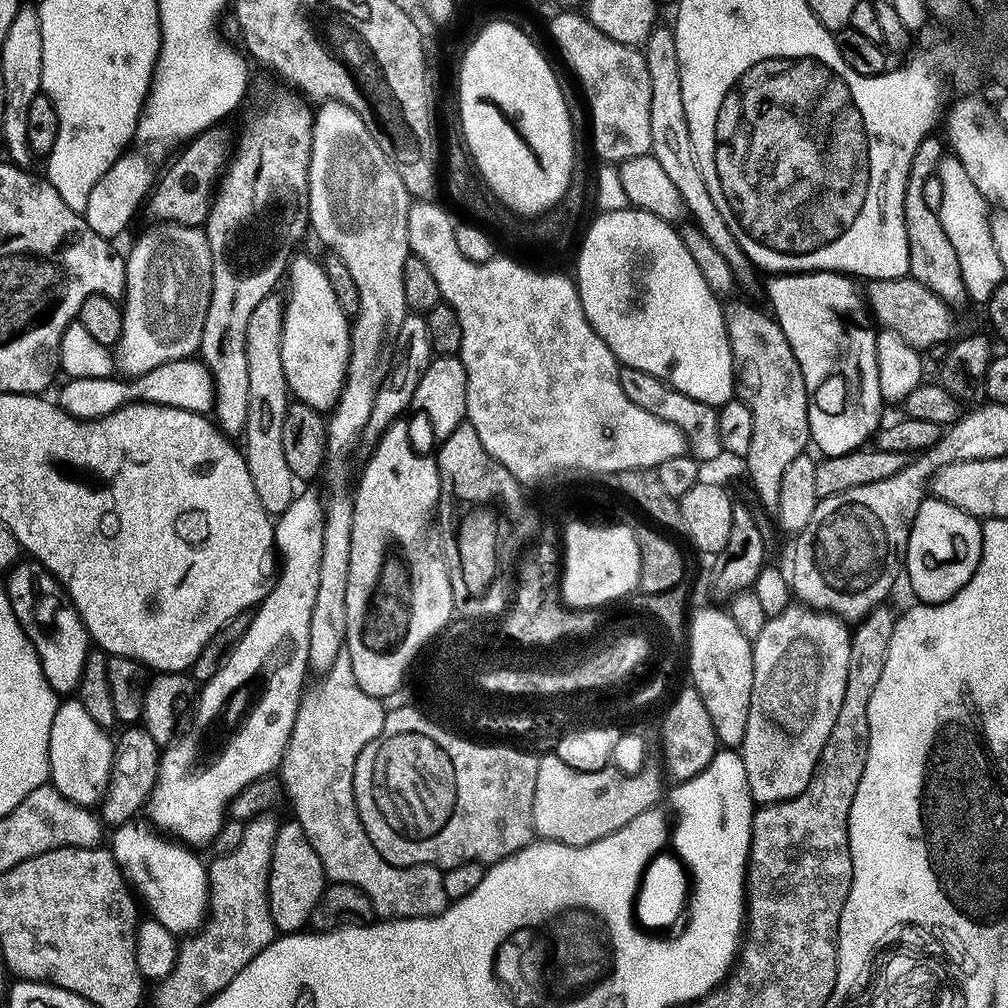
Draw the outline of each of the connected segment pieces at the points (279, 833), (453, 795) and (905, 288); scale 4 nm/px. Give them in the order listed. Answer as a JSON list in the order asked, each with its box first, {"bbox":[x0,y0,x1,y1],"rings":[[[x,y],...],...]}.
[{"bbox":[268,822,325,934],"rings":[[[295,822],[284,825],[281,823],[276,830],[268,875],[270,918],[274,918],[277,933],[291,934],[301,931],[311,921],[314,906],[318,906],[325,887],[324,867],[318,854],[314,854],[302,826]]]},{"bbox":[371,728,460,842],"rings":[[[402,728],[402,730],[394,730],[391,734],[383,734],[380,736],[382,742],[379,745],[378,754],[374,759],[374,774],[371,775],[371,785],[374,788],[374,799],[378,804],[379,813],[382,814],[385,820],[385,825],[392,829],[392,832],[398,836],[398,838],[404,838],[404,840],[414,840],[418,842],[418,838],[424,838],[428,834],[432,834],[442,822],[450,822],[450,818],[460,814],[460,782],[458,782],[458,772],[452,772],[450,768],[450,762],[448,758],[442,754],[442,750],[438,748],[438,744],[434,744],[434,736],[432,734],[422,734],[420,730],[410,730],[410,728]]]},{"bbox":[866,275,956,350],"rings":[[[906,275],[889,280],[869,280],[866,287],[866,303],[871,319],[875,323],[877,320],[881,329],[898,333],[912,348],[928,350],[935,344],[948,344],[953,339],[952,331],[956,328],[956,320],[952,317],[953,305],[922,282]]]}]

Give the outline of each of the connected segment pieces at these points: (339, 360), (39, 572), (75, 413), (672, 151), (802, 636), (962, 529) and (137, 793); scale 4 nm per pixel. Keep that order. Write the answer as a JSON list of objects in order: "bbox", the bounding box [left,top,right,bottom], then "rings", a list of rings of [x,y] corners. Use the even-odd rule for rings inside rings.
[{"bbox":[282,255,352,413],"rings":[[[293,255],[286,273],[288,296],[286,295],[282,330],[282,370],[286,374],[289,393],[299,403],[309,404],[311,408],[327,413],[336,407],[344,389],[344,380],[348,377],[348,359],[352,345],[350,320],[344,315],[342,306],[338,306],[338,298],[334,298],[334,286],[330,286],[326,278],[323,263],[319,259],[311,260],[308,256],[300,255]]]},{"bbox":[6,558,90,694],"rings":[[[24,558],[13,564],[6,579],[10,606],[38,654],[46,682],[57,694],[75,693],[86,666],[90,637],[67,590],[51,572],[32,558]]]},{"bbox":[58,358,216,420],"rings":[[[199,358],[166,362],[162,366],[150,370],[144,376],[129,379],[125,388],[123,384],[125,381],[116,379],[112,376],[69,379],[68,385],[60,392],[58,403],[68,415],[73,416],[76,420],[98,420],[101,416],[108,416],[114,410],[122,407],[126,402],[126,397],[132,402],[165,404],[201,414],[211,413],[216,402],[212,375],[203,360]]]},{"bbox":[644,24,757,285],"rings":[[[663,24],[657,25],[644,45],[644,55],[652,88],[650,153],[660,162],[662,169],[678,188],[687,213],[690,216],[692,214],[697,226],[700,227],[697,228],[699,235],[710,238],[714,250],[718,250],[718,254],[722,254],[722,258],[726,258],[726,262],[730,262],[736,279],[741,285],[752,284],[756,280],[755,274],[757,275],[757,273],[747,254],[742,250],[742,246],[734,238],[730,226],[726,226],[726,218],[722,218],[722,210],[718,210],[718,207],[714,206],[714,199],[710,198],[710,192],[707,190],[706,179],[695,160],[686,112],[684,112],[684,102],[682,102],[681,70],[675,31],[671,27],[664,27]]]},{"bbox":[738,602,851,805],"rings":[[[799,602],[782,610],[782,614],[767,617],[762,632],[752,641],[750,714],[746,718],[746,734],[738,752],[744,755],[742,767],[748,779],[748,791],[757,805],[792,800],[806,790],[816,772],[824,743],[830,738],[830,730],[834,730],[834,722],[846,694],[851,641],[849,625],[839,616],[818,612]]]},{"bbox":[906,498,982,604],"rings":[[[925,498],[918,506],[917,516],[913,520],[908,539],[908,555],[906,557],[906,580],[912,583],[912,592],[917,601],[925,604],[941,604],[950,599],[968,585],[978,562],[982,558],[981,521],[971,516],[966,510],[959,509],[948,501],[937,498]]]},{"bbox":[98,726,161,826],"rings":[[[128,726],[124,733],[114,740],[112,773],[108,775],[108,789],[98,805],[98,816],[105,825],[119,826],[137,819],[147,805],[148,798],[156,785],[160,765],[161,745],[150,738],[142,726]],[[108,823],[108,824],[107,824]]]}]

